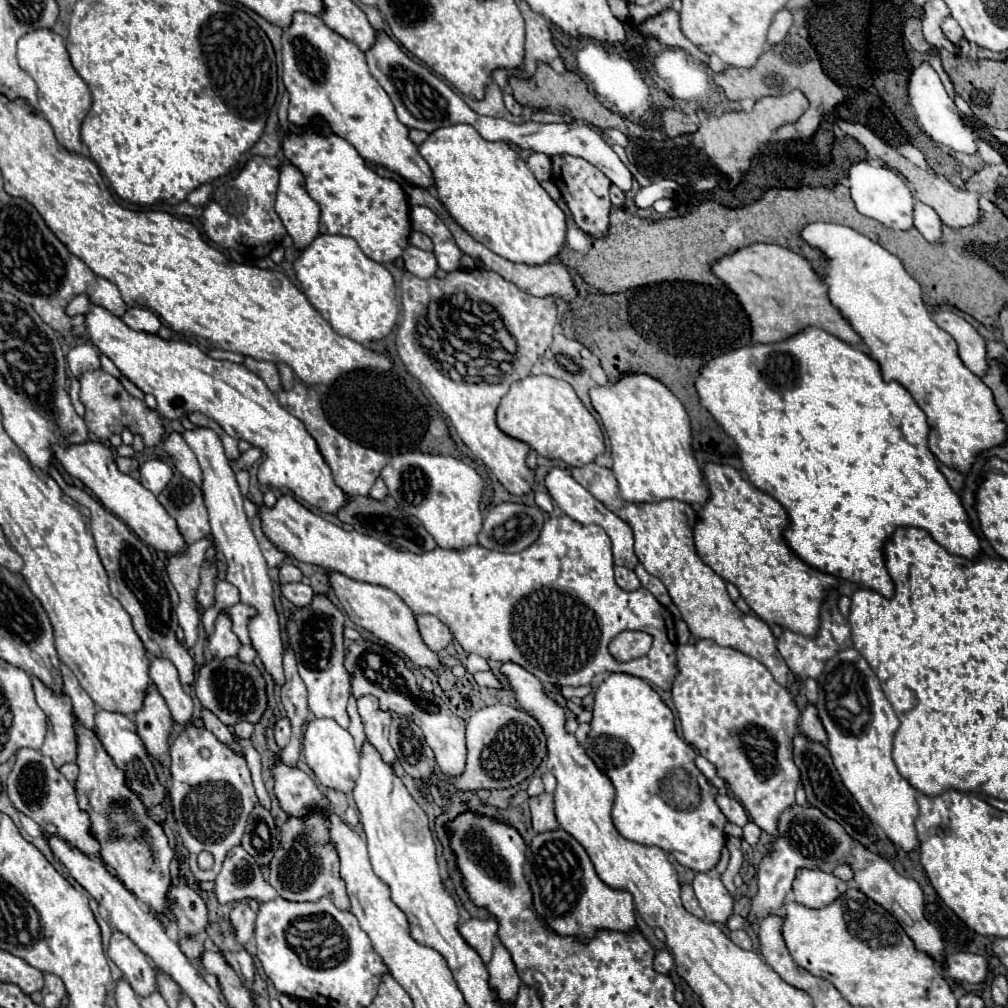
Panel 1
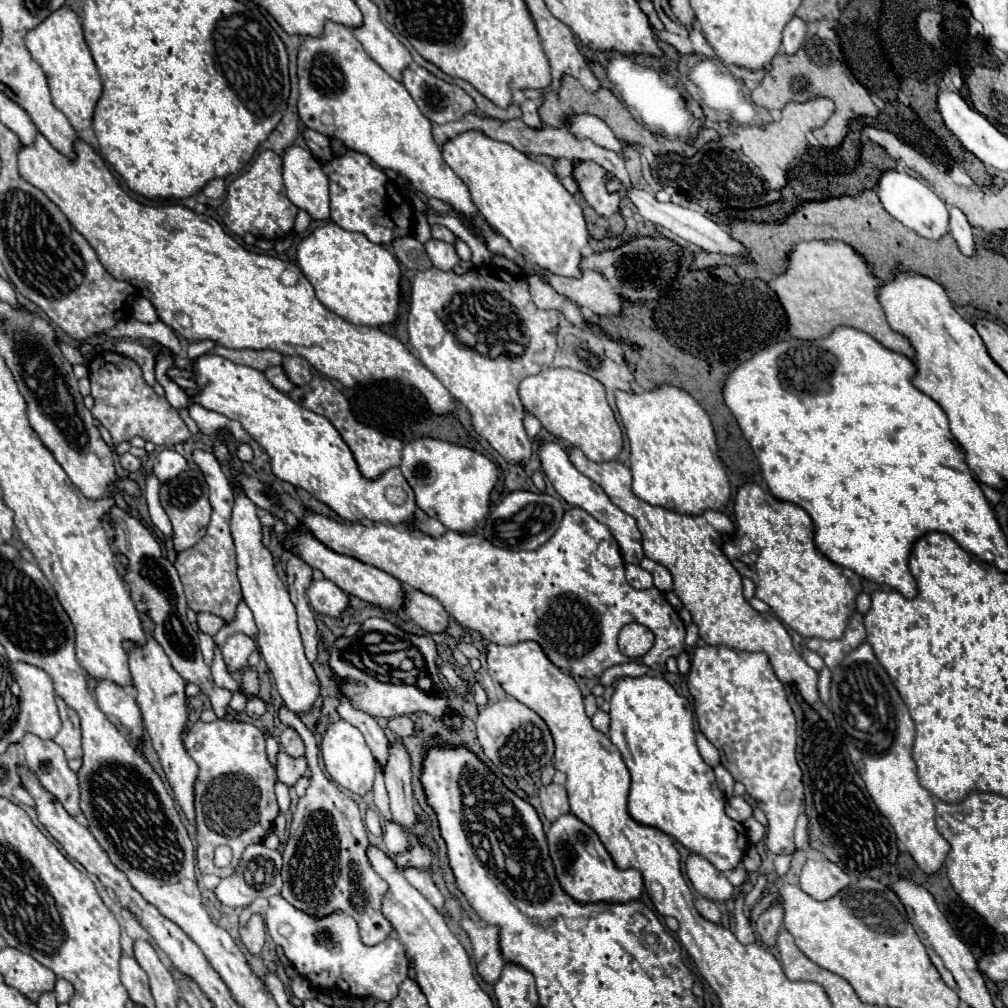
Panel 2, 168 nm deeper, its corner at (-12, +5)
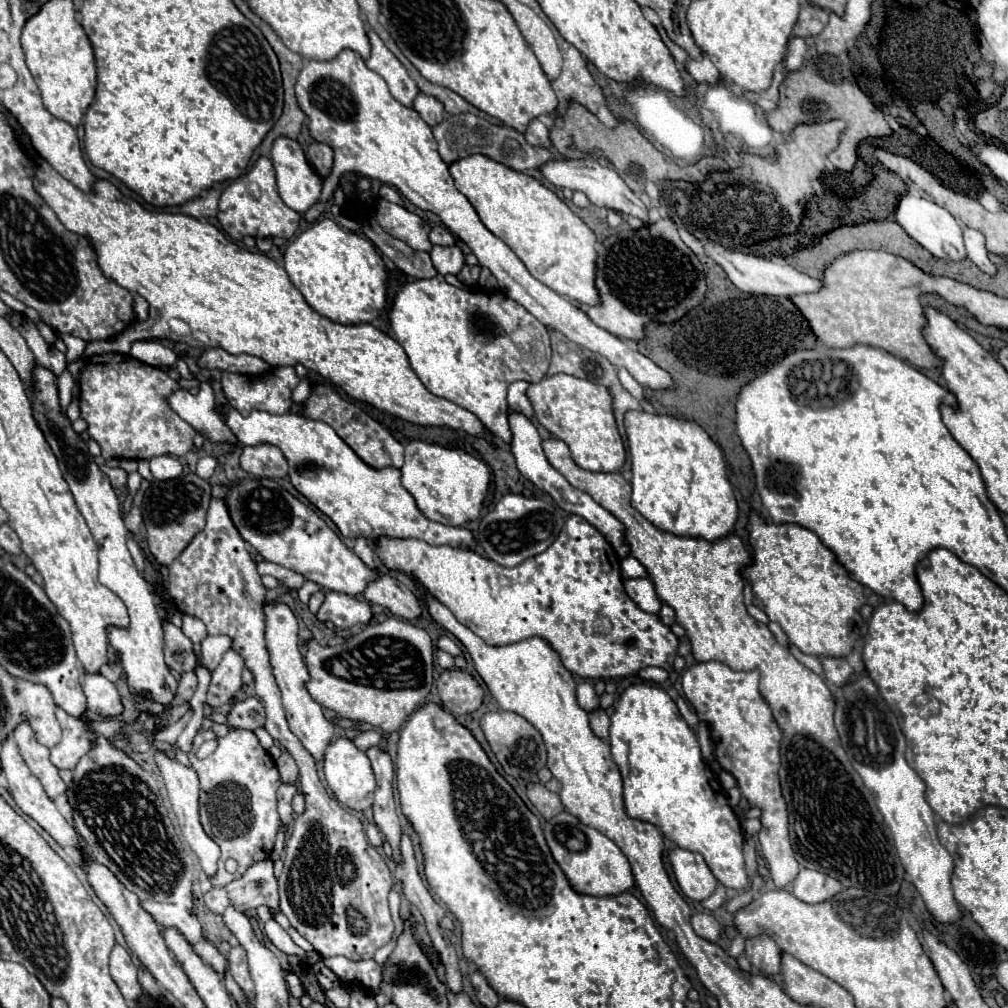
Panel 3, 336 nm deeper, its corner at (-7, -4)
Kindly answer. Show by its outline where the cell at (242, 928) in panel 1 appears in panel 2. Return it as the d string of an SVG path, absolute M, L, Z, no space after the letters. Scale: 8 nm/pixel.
M252 914L250 920L240 926L240 940L252 954L258 954L262 950L266 940L266 922L262 914Z

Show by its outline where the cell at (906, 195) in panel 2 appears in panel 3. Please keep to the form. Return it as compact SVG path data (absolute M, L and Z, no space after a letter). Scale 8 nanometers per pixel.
M907 193L899 199L893 219L909 233L909 237L913 237L931 255L939 259L949 259L949 261L963 261L967 257L965 245L963 245L963 229L959 221L947 209L939 207L937 203L927 201L925 197L919 197L915 193Z

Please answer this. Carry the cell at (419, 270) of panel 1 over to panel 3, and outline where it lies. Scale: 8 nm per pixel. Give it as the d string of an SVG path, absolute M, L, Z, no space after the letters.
M435 245L433 251L431 251L431 259L433 259L435 269L441 275L447 275L447 273L457 275L463 269L463 265L465 265L463 251L461 251L459 245L453 245L453 247L439 247L439 245Z

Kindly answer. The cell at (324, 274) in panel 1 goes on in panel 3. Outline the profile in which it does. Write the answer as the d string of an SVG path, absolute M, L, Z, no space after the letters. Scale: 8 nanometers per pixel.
M319 219L299 233L283 255L285 271L305 301L335 323L371 321L385 305L385 265L373 243L343 229L333 219Z

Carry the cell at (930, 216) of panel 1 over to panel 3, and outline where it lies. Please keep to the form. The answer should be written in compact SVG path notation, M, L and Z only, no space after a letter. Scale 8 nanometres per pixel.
M963 229L963 237L965 237L965 247L967 247L967 257L987 275L997 275L997 267L995 263L991 263L989 259L989 251L985 247L985 237L975 231L975 229Z

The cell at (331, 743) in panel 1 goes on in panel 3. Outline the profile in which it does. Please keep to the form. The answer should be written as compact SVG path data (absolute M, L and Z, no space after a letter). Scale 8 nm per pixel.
M335 739L325 753L325 777L327 777L327 785L331 787L331 791L335 793L337 801L353 811L365 811L373 805L373 791L375 791L375 775L371 769L371 761L369 757L357 749L353 745L351 739Z

